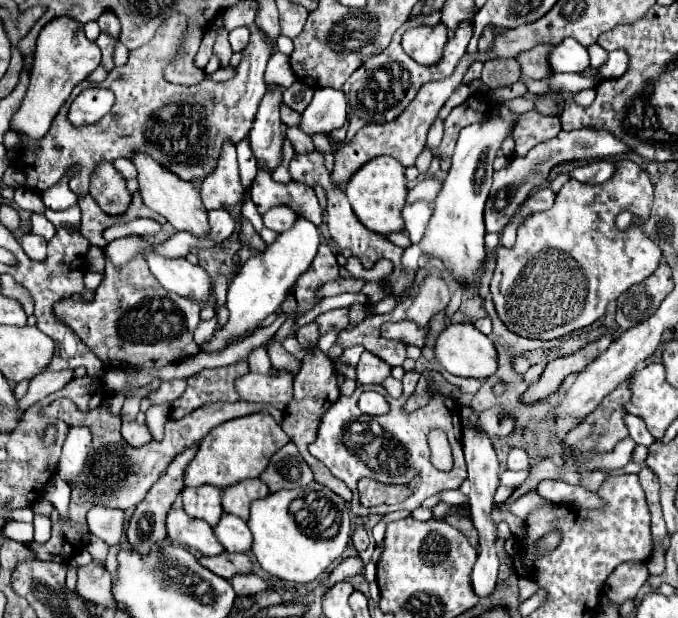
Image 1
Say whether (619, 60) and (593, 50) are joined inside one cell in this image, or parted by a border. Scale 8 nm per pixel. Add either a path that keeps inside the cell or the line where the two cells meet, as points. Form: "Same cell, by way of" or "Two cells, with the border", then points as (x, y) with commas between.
Two cells, with the border (590, 64), (592, 64), (595, 68), (600, 68), (606, 62), (609, 50)

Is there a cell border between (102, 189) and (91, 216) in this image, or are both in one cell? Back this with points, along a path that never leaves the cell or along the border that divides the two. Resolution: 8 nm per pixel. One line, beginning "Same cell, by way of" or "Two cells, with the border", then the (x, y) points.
Two cells, with the border (89, 194), (100, 205), (103, 212), (110, 215), (125, 213), (131, 203), (132, 195)

